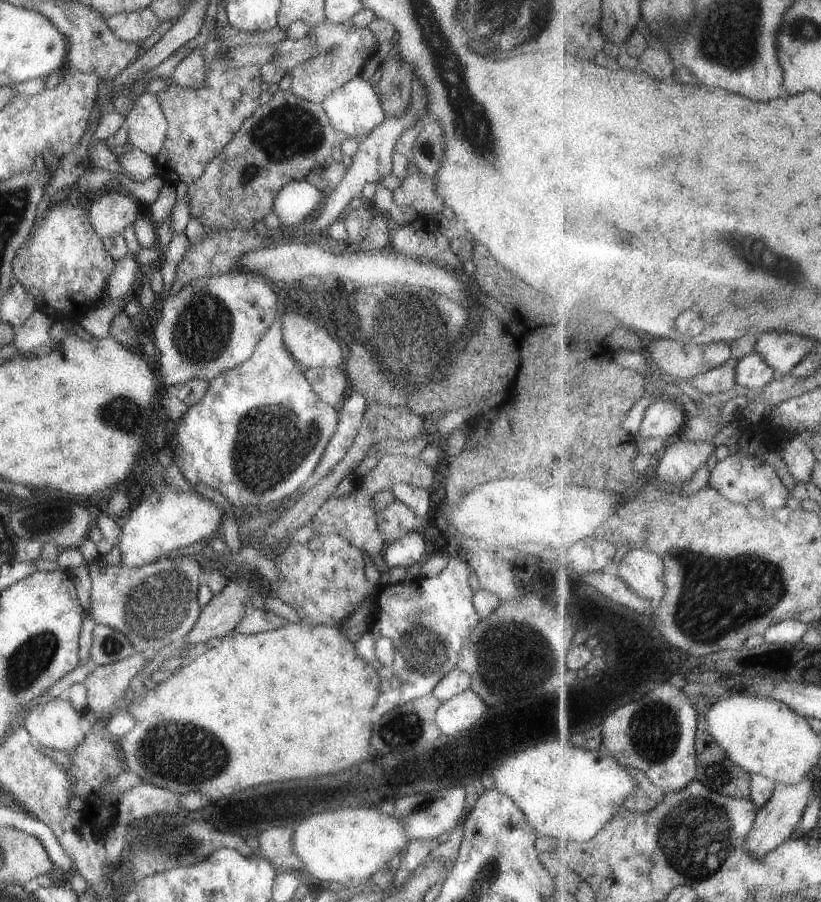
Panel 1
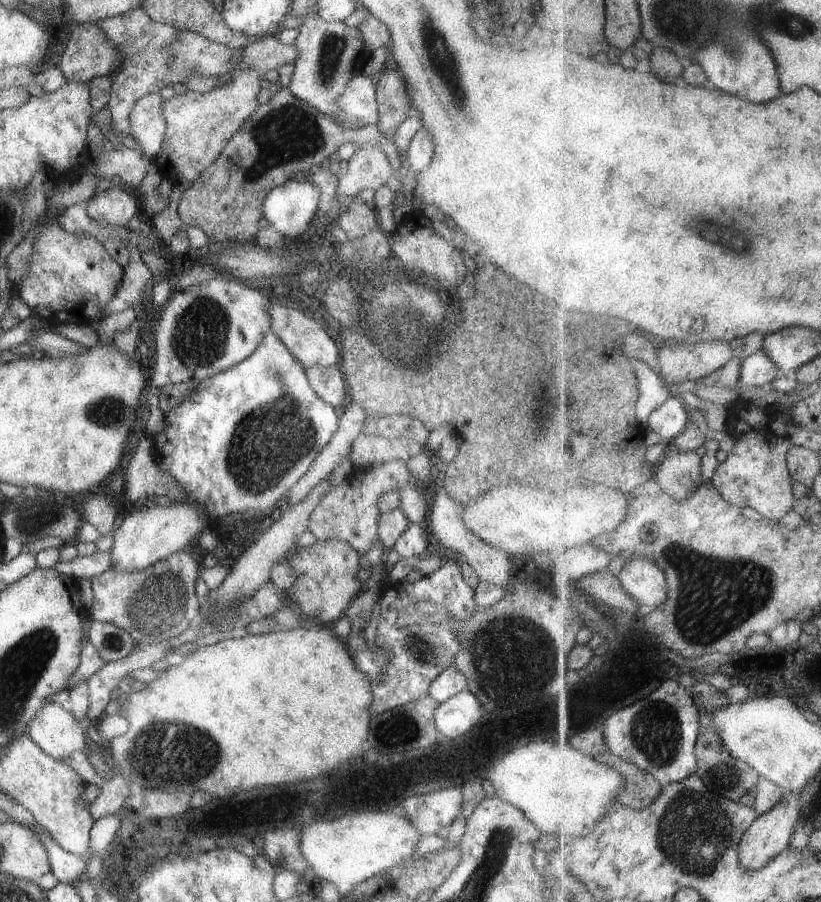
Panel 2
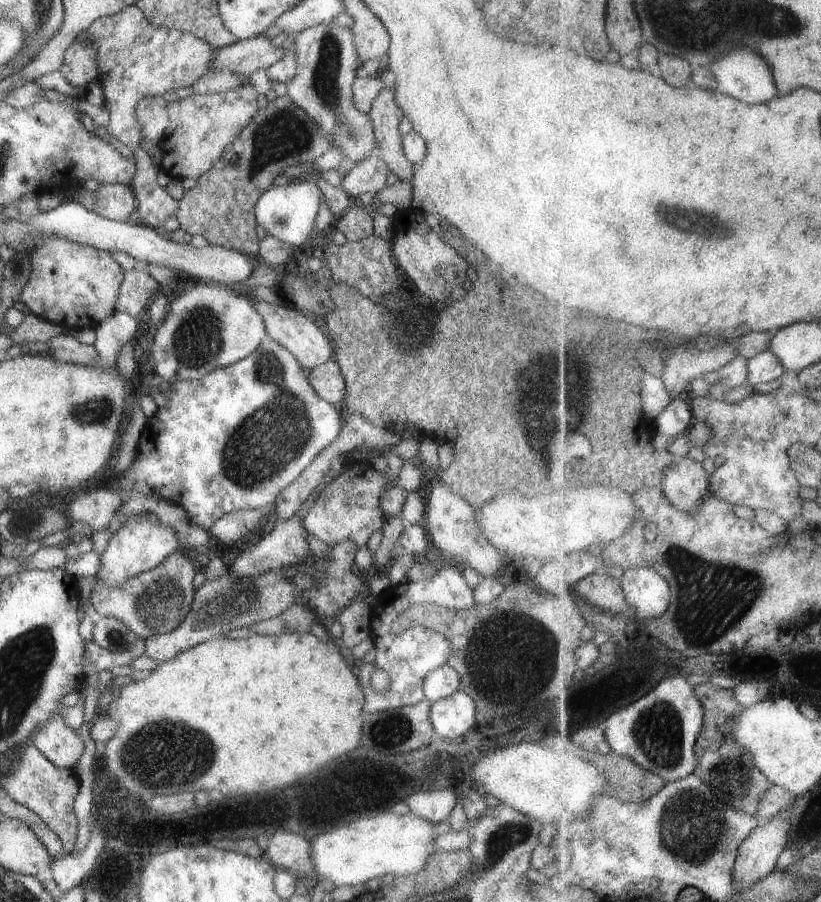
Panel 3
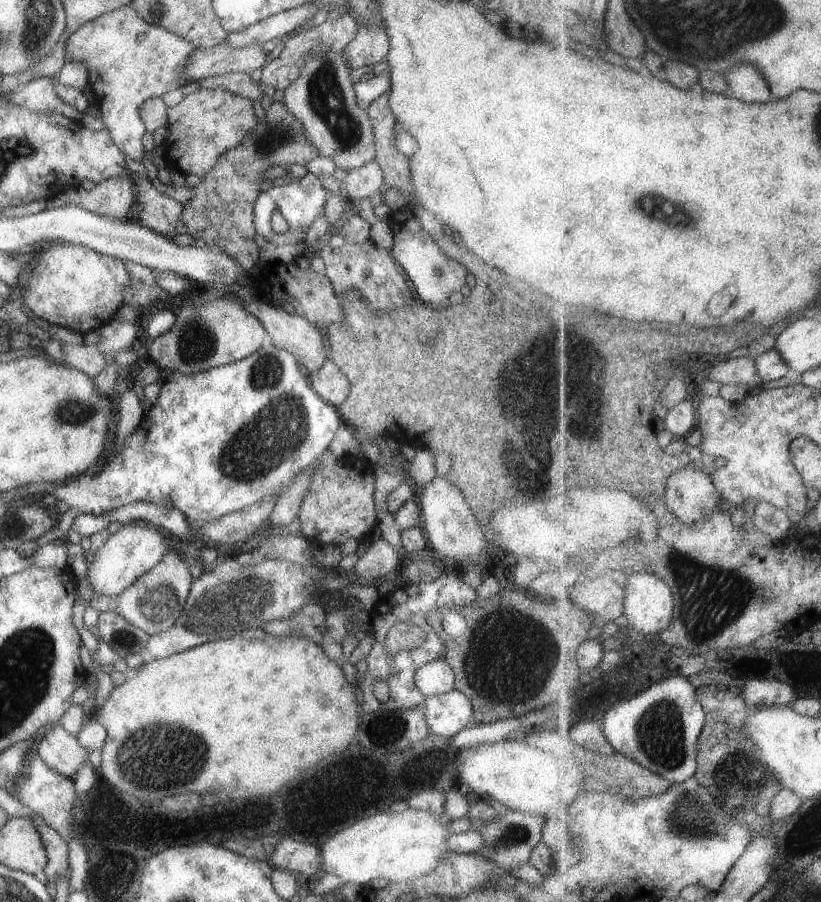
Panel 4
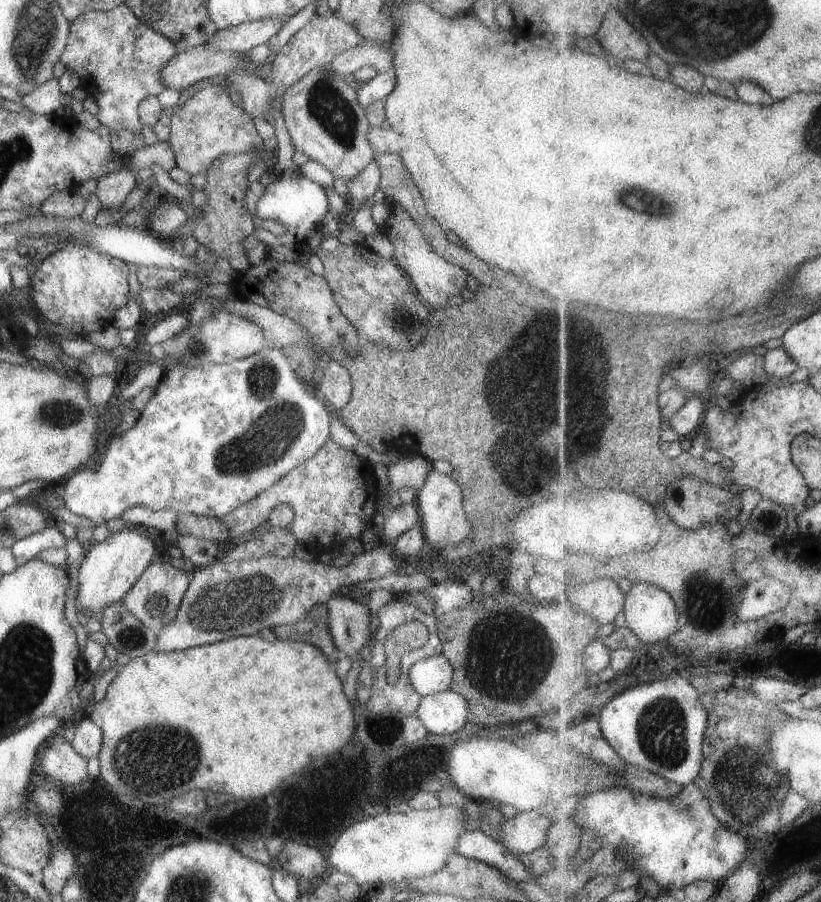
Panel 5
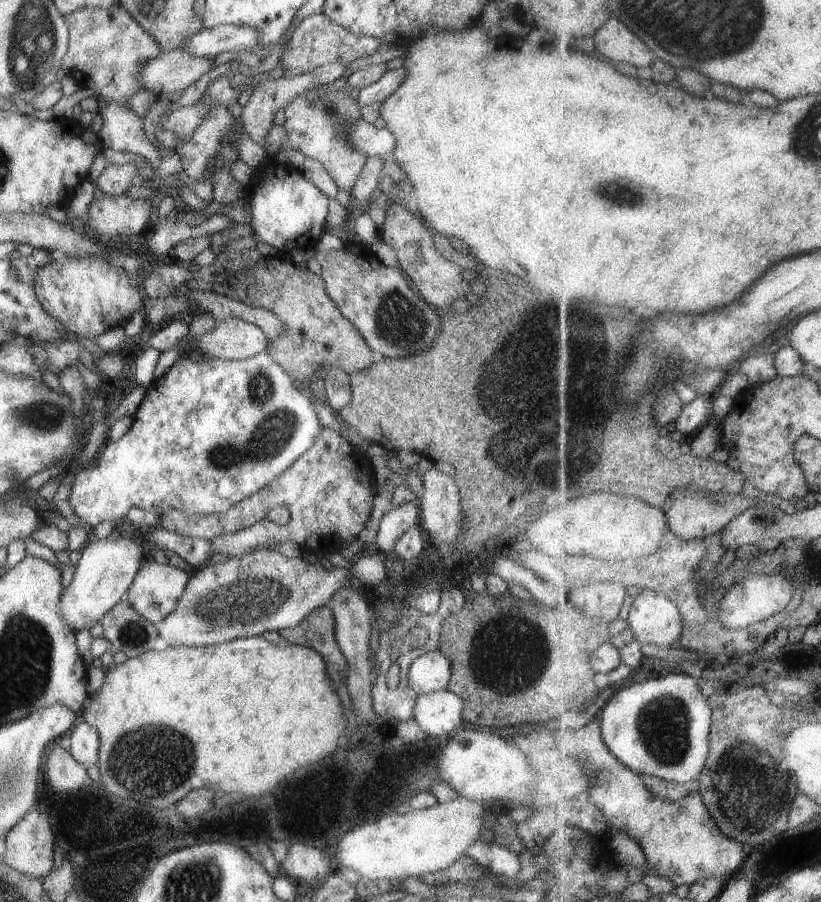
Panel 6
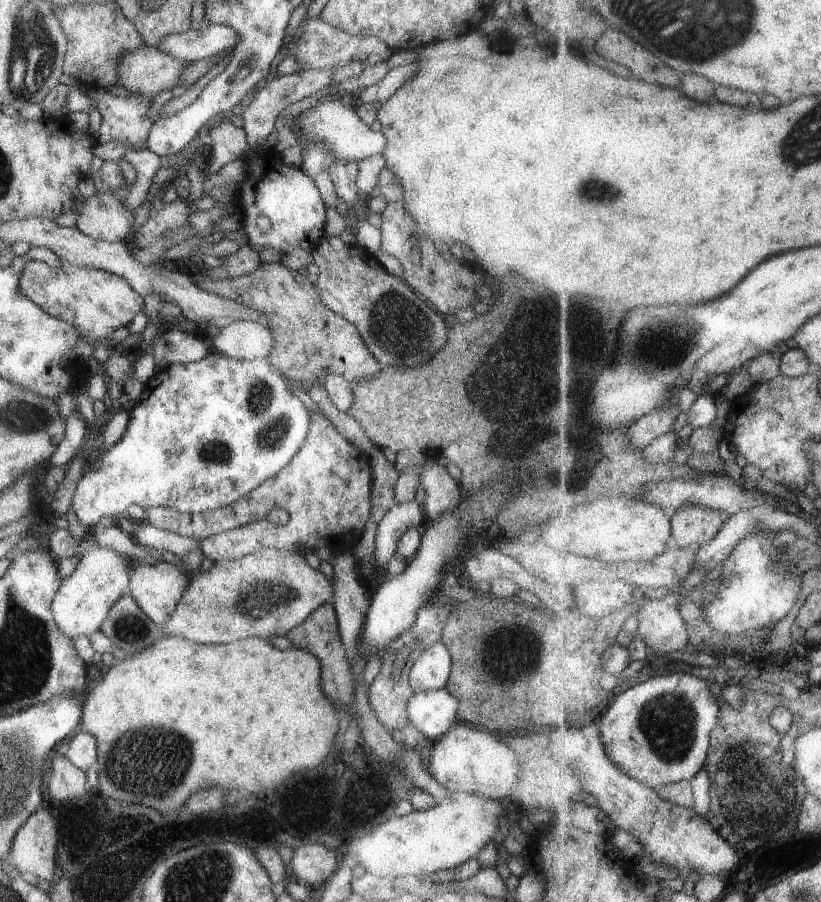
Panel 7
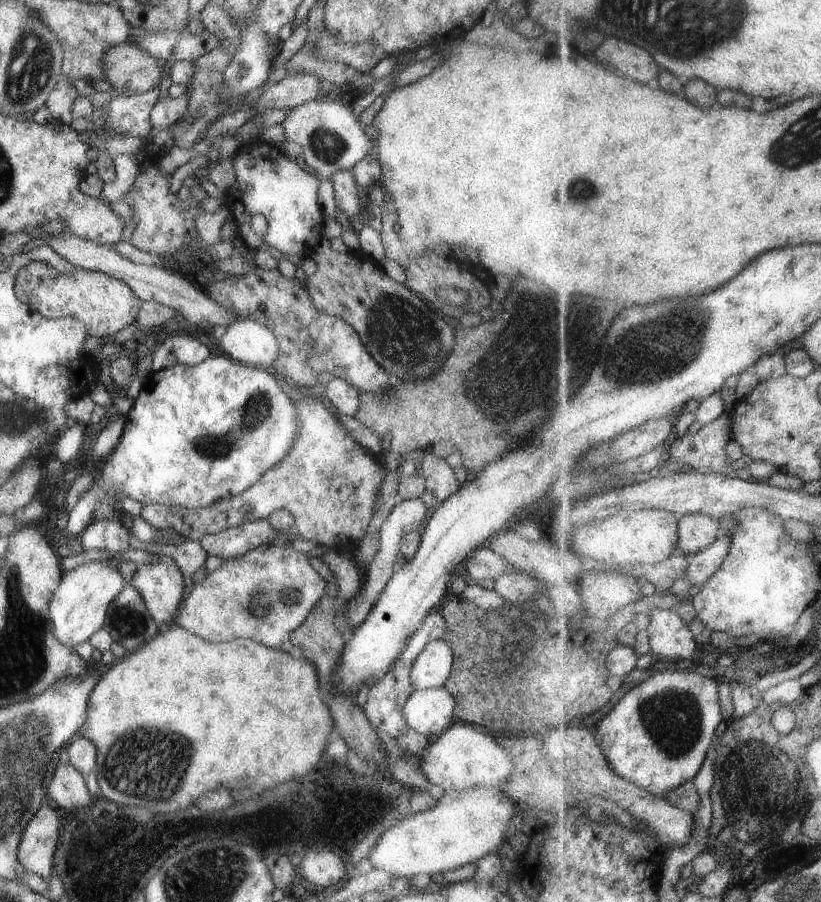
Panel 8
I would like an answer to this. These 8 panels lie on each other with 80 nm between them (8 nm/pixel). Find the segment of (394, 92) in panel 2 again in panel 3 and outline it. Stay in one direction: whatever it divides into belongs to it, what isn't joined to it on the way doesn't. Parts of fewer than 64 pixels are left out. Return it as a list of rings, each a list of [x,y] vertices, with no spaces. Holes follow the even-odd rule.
[[[384,86],[374,96],[366,115],[372,126],[376,153],[386,164],[388,172],[399,180],[409,181],[413,166],[402,153],[402,138],[397,131],[402,114],[394,103],[393,87]]]

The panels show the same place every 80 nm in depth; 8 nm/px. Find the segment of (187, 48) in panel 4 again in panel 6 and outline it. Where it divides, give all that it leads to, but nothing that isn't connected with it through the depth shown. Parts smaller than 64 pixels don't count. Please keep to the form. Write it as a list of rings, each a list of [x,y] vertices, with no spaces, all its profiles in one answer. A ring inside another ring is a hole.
[[[115,3],[104,9],[83,7],[62,16],[68,28],[68,45],[60,60],[59,74],[72,78],[80,88],[91,88],[97,94],[97,102],[116,102],[128,107],[128,98],[142,85],[138,81],[140,66],[150,58],[157,56],[162,50],[156,40],[147,34],[130,16],[127,11]]]

